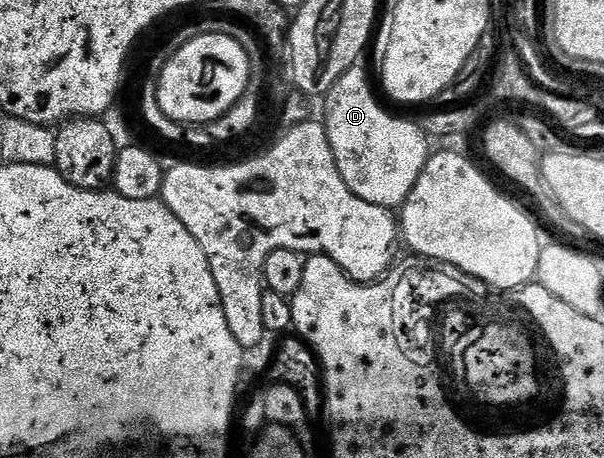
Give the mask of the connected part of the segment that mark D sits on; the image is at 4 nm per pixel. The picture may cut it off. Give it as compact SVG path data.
M361 62L352 64L327 93L323 117L325 133L335 154L339 174L349 189L363 198L363 202L397 210L411 190L415 190L419 174L423 174L431 155L431 140L418 121L416 124L413 120L392 116L373 97L373 88L363 65Z

